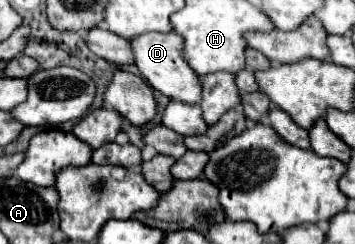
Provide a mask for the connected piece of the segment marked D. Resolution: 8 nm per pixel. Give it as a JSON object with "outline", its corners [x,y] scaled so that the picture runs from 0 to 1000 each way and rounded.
{"outline":[[[400,135],[377,160],[366,160],[366,193],[377,217],[377,266],[389,275],[394,307],[456,389],[518,414],[518,422],[552,422],[563,414],[563,340],[558,307],[530,275],[530,258],[513,242],[513,152],[496,135]]]}

